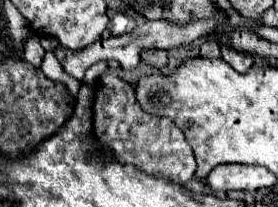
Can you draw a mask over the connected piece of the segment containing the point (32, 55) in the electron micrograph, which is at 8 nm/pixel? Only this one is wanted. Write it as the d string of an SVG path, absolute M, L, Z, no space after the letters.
M29 34L25 44L23 44L23 56L27 62L31 62L33 66L41 66L41 58L43 58L45 50L39 44L39 36L37 34Z

